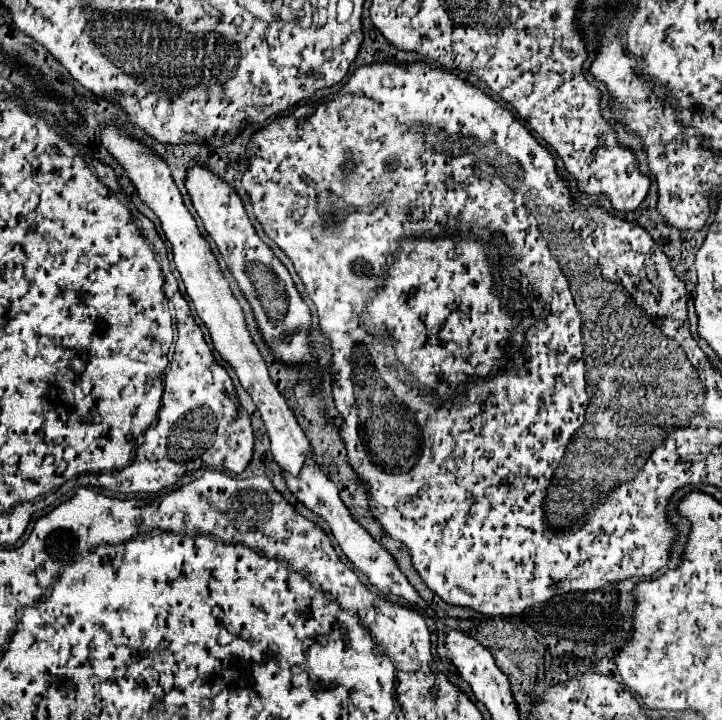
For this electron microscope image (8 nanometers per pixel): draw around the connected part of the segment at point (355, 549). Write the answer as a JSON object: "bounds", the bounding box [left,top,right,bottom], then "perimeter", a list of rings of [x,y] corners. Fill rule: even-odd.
{"bounds":[285,455,417,601],"perimeter":[[[309,455],[307,461],[305,461],[305,467],[301,469],[301,475],[297,477],[291,477],[291,475],[285,475],[285,481],[287,481],[287,487],[289,491],[297,497],[297,501],[301,501],[307,509],[311,509],[313,513],[317,513],[319,517],[323,517],[329,525],[331,525],[331,531],[341,547],[341,551],[345,553],[345,557],[359,569],[363,571],[369,581],[383,593],[383,595],[397,595],[405,601],[417,601],[417,591],[411,587],[411,583],[407,581],[407,577],[399,571],[395,559],[377,543],[373,541],[373,537],[351,517],[349,509],[343,505],[343,501],[339,499],[339,489],[335,487],[333,481],[329,481],[329,477],[323,473],[323,469],[317,465],[315,457]]]}

